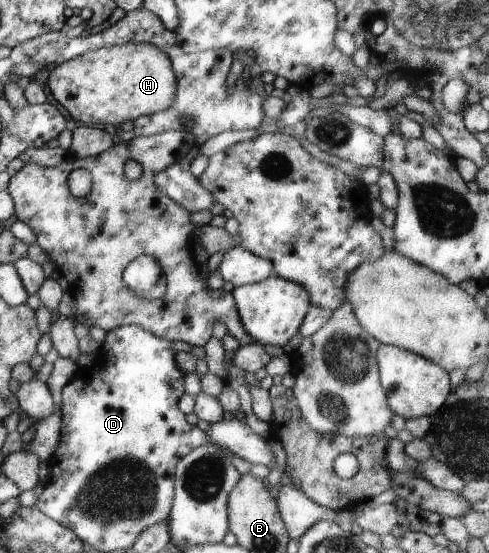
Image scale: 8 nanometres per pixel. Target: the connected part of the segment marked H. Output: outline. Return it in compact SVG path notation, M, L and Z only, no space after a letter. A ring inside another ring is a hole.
M128 42L84 52L58 64L48 77L47 89L72 119L84 125L129 127L139 117L166 111L177 93L177 76L168 54L157 45Z

